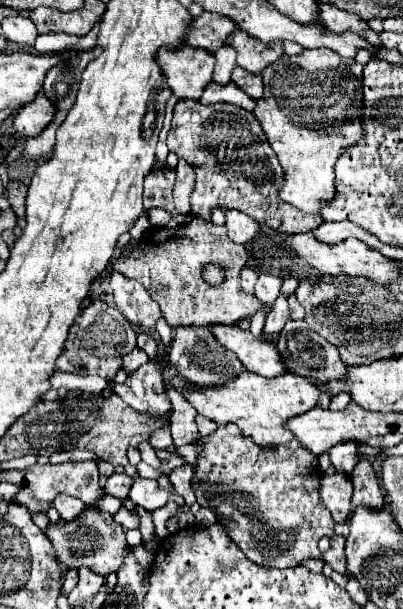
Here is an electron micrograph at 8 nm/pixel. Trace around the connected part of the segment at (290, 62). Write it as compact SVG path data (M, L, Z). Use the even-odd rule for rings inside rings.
M307 49L295 57L283 55L277 63L271 63L261 71L265 93L255 101L253 115L259 119L269 145L273 147L283 173L285 183L279 191L279 197L293 207L309 213L317 213L321 207L321 199L329 201L335 193L335 161L345 151L347 145L357 143L363 137L363 125L359 119L359 111L363 107L363 83L357 77L357 61L343 59L329 49Z

